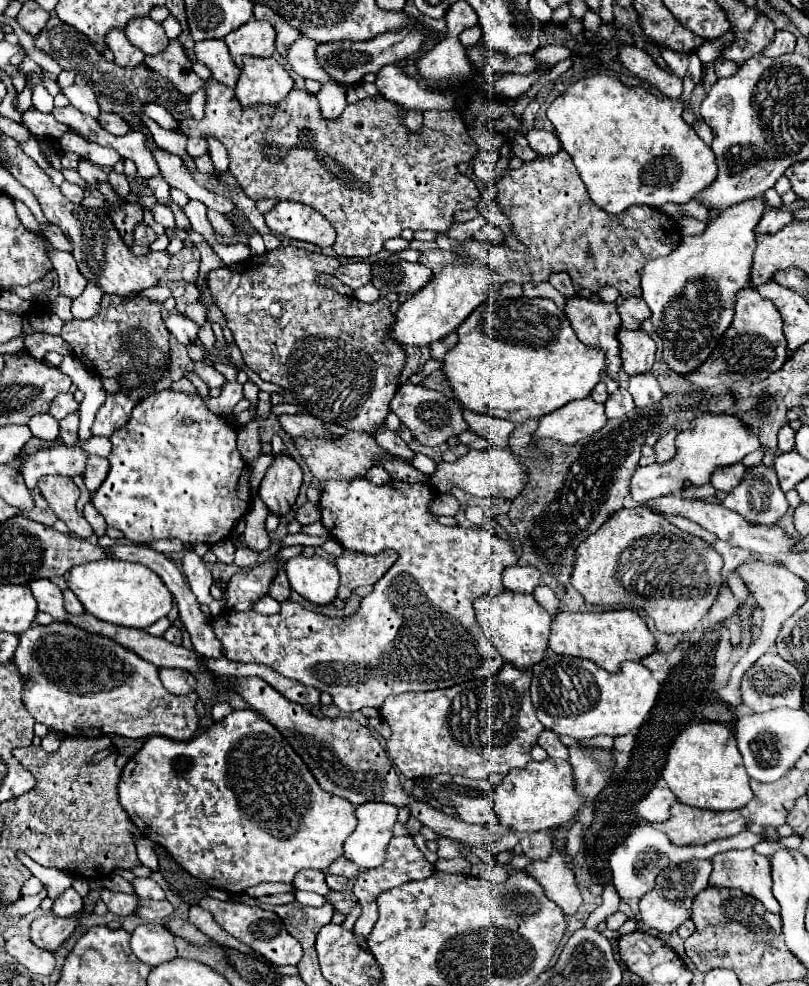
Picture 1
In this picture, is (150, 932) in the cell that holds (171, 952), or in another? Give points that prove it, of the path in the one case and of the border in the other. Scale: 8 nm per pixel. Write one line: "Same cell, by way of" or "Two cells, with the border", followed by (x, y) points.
Same cell, by way of (158, 945)

